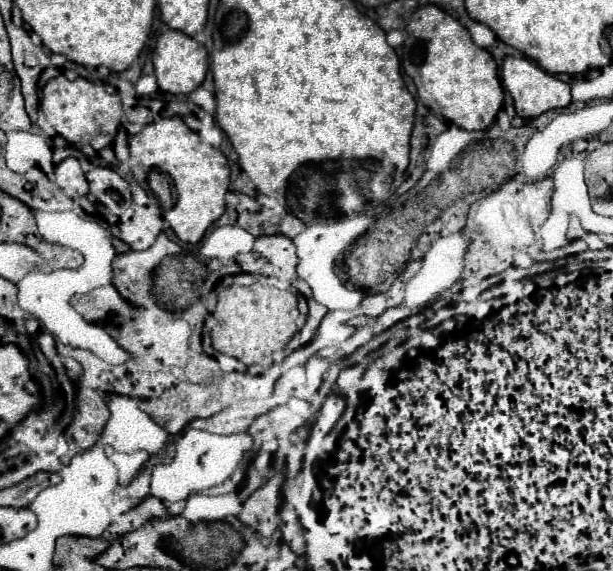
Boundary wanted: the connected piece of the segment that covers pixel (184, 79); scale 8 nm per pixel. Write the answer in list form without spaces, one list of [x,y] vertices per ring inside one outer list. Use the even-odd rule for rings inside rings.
[[[167,30],[158,37],[153,52],[154,75],[157,78],[159,91],[172,95],[193,92],[205,78],[209,65],[208,59],[206,49],[201,44],[197,44],[195,38],[185,36],[181,31]]]

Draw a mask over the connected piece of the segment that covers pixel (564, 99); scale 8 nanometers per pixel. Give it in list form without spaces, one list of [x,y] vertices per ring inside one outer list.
[[[507,56],[501,64],[501,82],[504,89],[515,100],[515,112],[525,118],[531,120],[547,110],[553,108],[565,108],[571,104],[571,86],[561,82],[557,76],[553,76],[551,72],[545,72],[539,64],[531,62],[529,58],[523,56]]]

